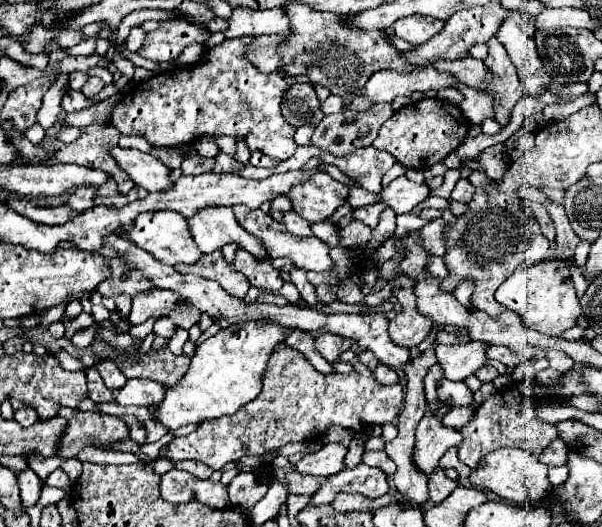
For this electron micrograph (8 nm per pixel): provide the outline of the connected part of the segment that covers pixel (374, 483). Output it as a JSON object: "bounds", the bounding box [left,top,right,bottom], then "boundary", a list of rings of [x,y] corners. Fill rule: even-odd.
{"bounds":[309,463,389,505],"boundary":[[[359,463],[353,469],[343,469],[331,475],[331,479],[319,489],[319,493],[311,497],[309,505],[331,503],[339,491],[357,491],[367,497],[381,497],[389,491],[389,483],[387,475],[381,475],[379,467],[369,467],[365,463]]]}

